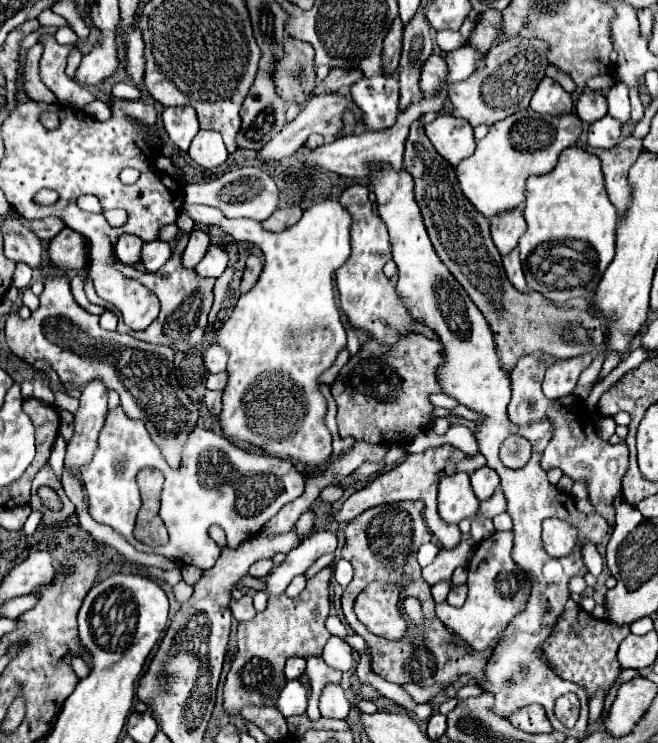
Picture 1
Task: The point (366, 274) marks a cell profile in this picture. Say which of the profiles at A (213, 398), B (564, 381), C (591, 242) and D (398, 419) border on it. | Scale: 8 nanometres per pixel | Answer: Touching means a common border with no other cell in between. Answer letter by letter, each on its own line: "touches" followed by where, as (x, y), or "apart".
A: apart
B: apart
C: apart
D: touches (394, 342)

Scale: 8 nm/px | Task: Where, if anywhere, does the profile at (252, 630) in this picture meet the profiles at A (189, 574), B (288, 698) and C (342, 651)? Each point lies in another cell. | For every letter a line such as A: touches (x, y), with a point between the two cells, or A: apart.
A: apart
B: touches (278, 693)
C: touches (324, 644)

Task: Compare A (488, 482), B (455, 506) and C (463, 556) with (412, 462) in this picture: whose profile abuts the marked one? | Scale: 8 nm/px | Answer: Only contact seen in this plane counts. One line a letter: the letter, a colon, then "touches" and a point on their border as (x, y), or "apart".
A: touches (477, 469)
B: touches (437, 497)
C: touches (452, 547)

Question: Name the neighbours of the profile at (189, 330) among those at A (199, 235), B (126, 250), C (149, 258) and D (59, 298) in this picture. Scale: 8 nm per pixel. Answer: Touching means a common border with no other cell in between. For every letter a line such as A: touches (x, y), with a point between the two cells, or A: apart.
A: touches (182, 256)
B: touches (122, 261)
C: touches (162, 266)
D: touches (146, 341)

